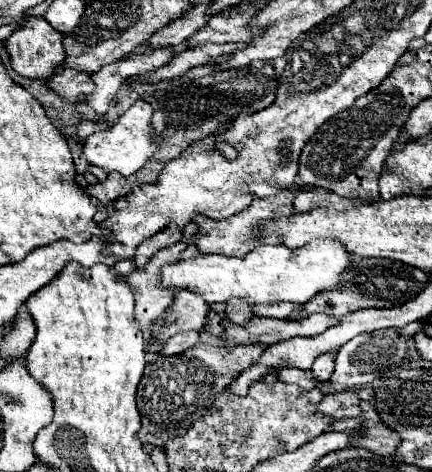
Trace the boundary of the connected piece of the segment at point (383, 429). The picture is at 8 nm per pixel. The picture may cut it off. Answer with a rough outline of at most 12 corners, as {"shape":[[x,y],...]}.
{"shape":[[362,402],[362,438],[350,444],[380,456],[396,454],[400,436]]}

